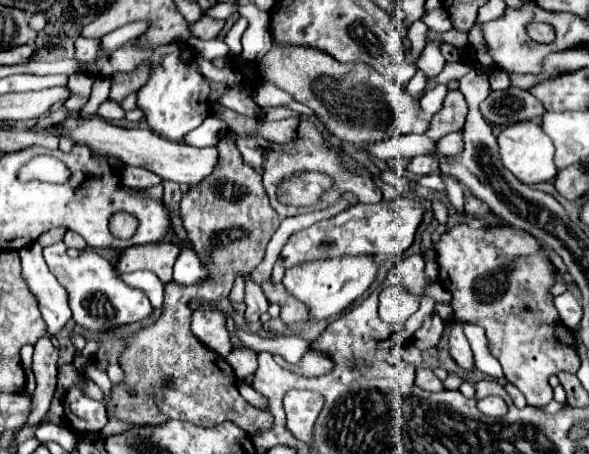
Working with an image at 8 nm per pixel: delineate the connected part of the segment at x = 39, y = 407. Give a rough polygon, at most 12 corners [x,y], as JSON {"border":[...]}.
{"border":[[51,337],[35,343],[33,413],[23,427],[39,423],[57,381],[59,353]]}

